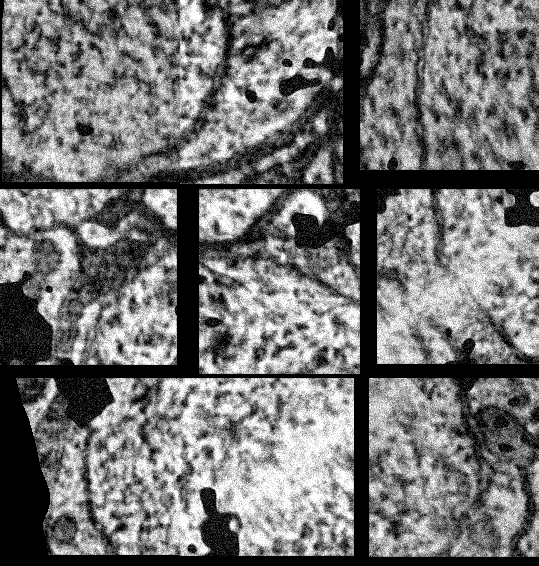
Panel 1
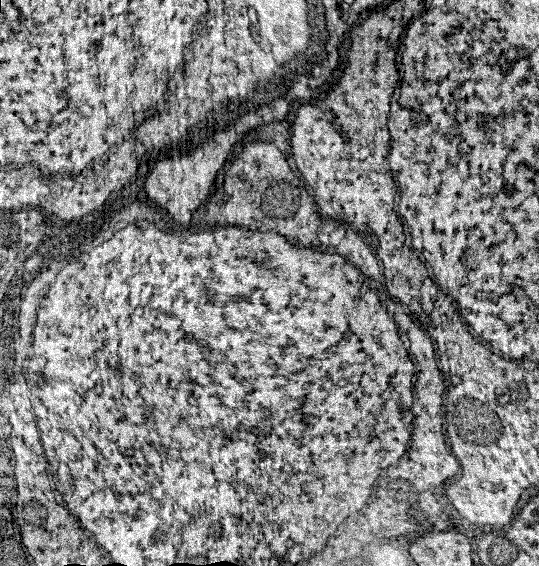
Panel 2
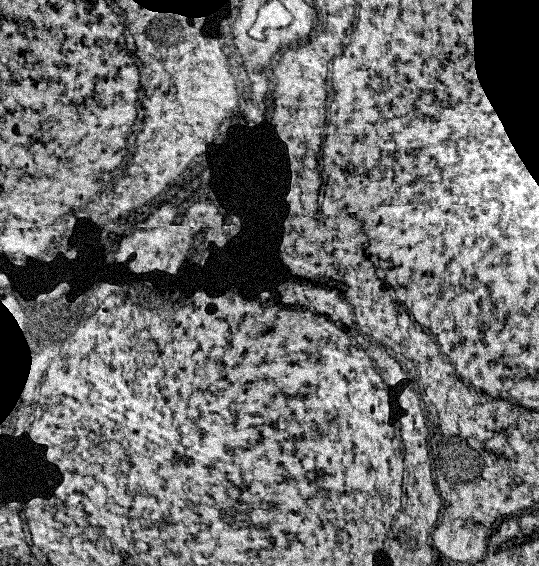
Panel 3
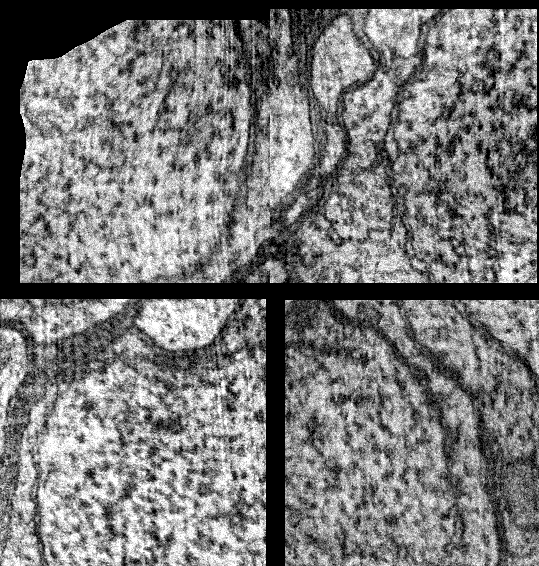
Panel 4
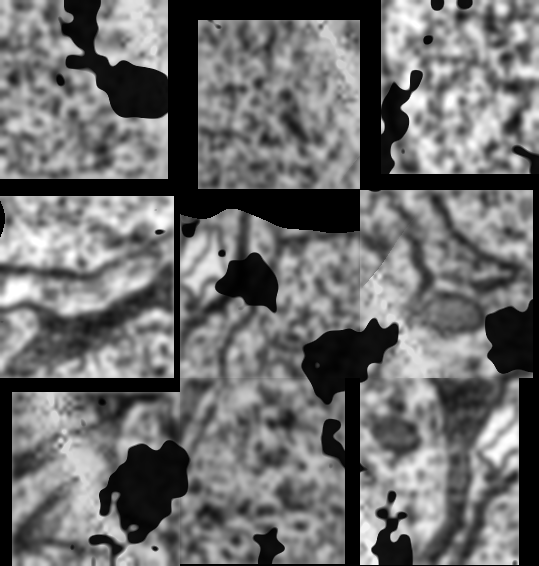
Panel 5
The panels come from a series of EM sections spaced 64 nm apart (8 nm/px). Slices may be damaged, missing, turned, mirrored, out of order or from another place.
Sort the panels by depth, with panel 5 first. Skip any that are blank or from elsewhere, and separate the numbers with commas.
5, 2, 3, 1, 4

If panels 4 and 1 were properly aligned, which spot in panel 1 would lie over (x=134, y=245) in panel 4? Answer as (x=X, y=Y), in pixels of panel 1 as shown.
(x=133, y=127)

